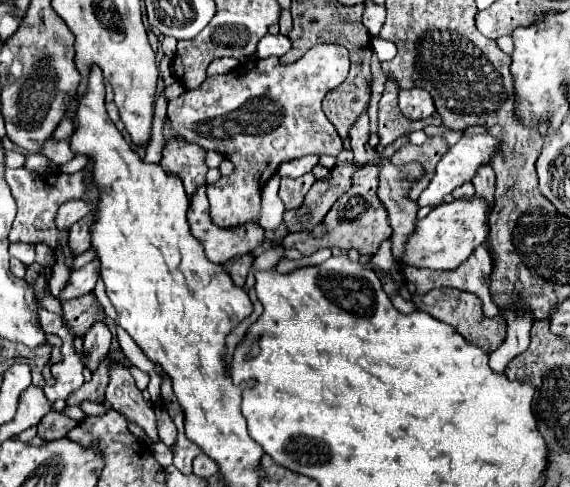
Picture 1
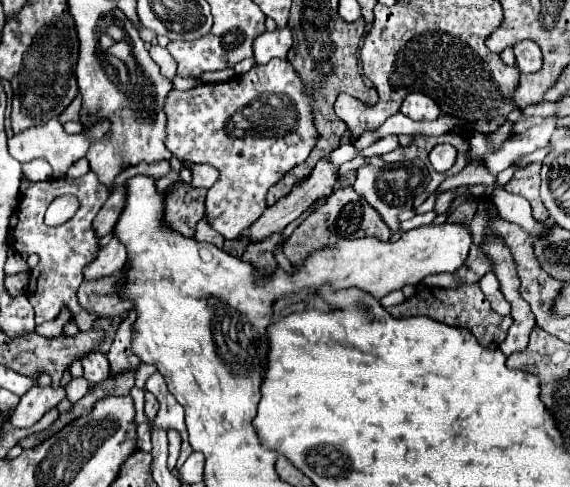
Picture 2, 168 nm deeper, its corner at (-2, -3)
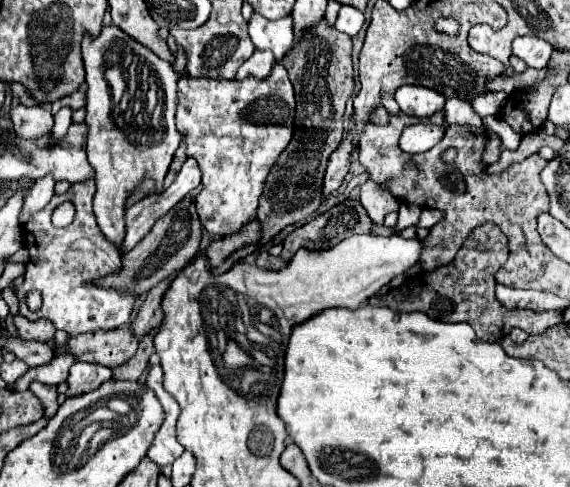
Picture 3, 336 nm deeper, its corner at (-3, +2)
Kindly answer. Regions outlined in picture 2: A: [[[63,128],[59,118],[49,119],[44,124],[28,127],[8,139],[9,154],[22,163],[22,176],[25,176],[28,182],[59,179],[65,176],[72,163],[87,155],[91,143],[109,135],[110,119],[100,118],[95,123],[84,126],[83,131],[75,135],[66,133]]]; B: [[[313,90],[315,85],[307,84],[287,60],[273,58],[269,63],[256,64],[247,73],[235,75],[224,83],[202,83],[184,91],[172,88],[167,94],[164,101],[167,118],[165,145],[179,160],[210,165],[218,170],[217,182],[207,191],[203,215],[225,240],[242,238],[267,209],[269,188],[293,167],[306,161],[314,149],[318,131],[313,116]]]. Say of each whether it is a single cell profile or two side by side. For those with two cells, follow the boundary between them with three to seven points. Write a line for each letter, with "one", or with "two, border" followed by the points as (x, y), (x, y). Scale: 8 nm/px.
A: two, border (22, 164), (29, 159), (43, 158), (52, 169), (52, 177)
B: one

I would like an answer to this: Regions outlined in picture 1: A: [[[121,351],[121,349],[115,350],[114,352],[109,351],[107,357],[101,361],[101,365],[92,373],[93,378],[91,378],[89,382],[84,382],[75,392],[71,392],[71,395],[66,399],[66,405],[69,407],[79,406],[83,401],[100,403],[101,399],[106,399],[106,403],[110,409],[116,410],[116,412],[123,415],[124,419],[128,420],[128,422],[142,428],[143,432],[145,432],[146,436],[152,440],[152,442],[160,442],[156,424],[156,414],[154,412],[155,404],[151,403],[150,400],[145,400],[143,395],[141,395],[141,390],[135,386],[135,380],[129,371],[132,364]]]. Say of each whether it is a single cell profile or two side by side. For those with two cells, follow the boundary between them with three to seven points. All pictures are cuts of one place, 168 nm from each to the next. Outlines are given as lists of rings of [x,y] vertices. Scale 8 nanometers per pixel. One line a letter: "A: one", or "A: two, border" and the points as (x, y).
A: two, border (128, 369), (118, 363), (115, 363), (109, 369), (109, 381), (104, 391), (104, 398)

